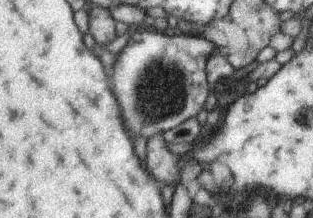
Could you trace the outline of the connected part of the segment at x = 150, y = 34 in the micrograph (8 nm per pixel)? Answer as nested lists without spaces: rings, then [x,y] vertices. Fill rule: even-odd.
[[[130,27],[127,44],[123,44],[121,52],[111,70],[111,88],[115,88],[115,96],[119,96],[119,106],[123,108],[123,120],[127,130],[133,134],[151,136],[162,135],[165,130],[175,128],[179,124],[179,70],[181,70],[181,120],[193,118],[205,98],[207,98],[207,78],[205,78],[205,60],[213,48],[213,42],[206,37],[175,34],[161,34],[152,27]]]

